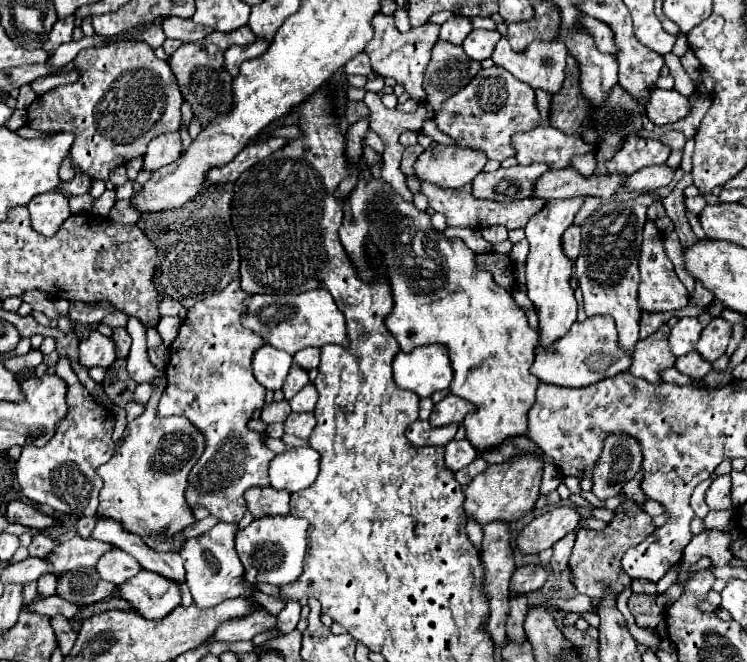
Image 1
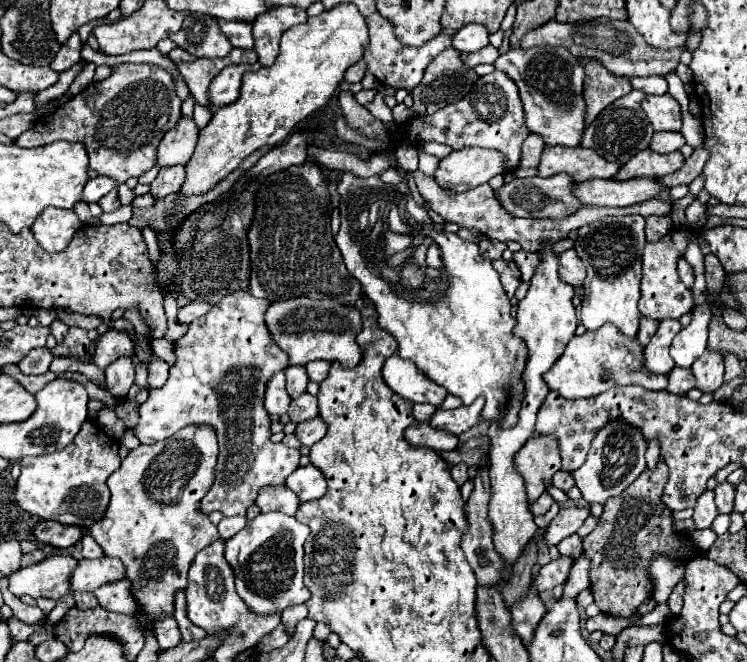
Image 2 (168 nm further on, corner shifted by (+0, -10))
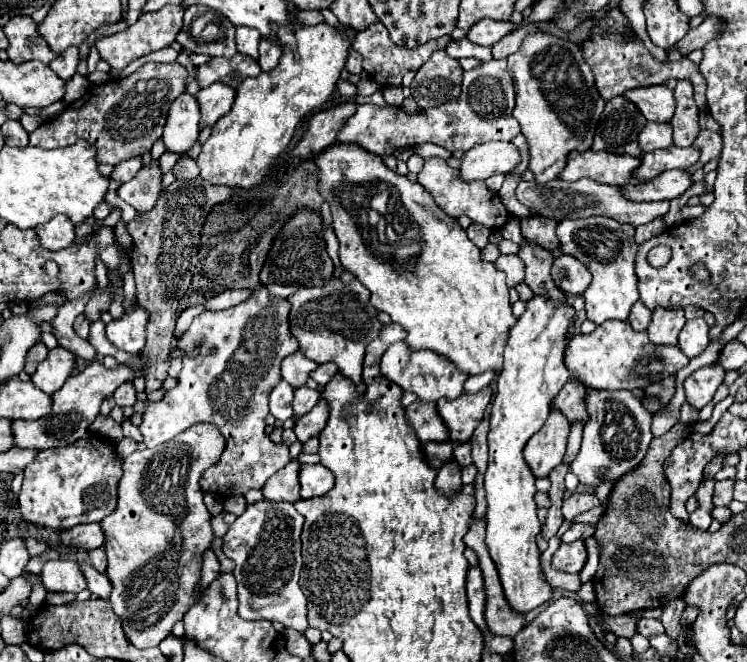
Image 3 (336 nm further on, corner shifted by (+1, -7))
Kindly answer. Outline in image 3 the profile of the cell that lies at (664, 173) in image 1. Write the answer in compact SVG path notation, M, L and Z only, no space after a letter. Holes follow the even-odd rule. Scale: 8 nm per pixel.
M701 131L701 133L697 135L697 139L695 139L695 143L693 143L693 145L695 145L695 147L699 147L701 157L699 157L699 161L697 161L693 167L689 167L689 169L687 169L687 173L689 173L689 175L691 175L691 173L695 173L697 169L701 169L701 167L703 167L707 161L711 161L713 157L719 157L721 147L723 147L719 133L713 133L713 131Z

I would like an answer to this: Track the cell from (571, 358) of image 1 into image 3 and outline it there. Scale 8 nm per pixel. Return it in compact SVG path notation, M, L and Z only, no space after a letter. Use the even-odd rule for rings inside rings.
M607 321L607 323L599 325L589 335L577 333L565 349L567 371L571 373L573 379L577 379L579 383L583 383L585 387L591 387L591 389L609 389L609 391L615 391L615 389L643 389L643 387L649 387L651 383L657 383L659 379L663 379L667 375L677 373L685 365L689 365L689 359L677 347L655 347L647 339L645 331L637 333L637 331L631 329L631 325L627 325L623 321Z

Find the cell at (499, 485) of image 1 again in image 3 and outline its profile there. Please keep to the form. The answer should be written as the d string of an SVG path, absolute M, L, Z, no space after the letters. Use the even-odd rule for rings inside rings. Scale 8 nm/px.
M551 411L545 425L527 441L523 455L537 479L549 477L549 473L563 461L567 435L567 419L563 419L559 411Z

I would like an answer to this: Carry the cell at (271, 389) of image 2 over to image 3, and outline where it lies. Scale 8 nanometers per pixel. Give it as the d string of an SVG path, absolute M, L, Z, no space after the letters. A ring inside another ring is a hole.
M281 381L279 385L273 387L271 395L269 395L269 409L271 415L279 421L285 421L289 417L293 417L291 411L291 401L293 401L293 387L287 385L285 381Z

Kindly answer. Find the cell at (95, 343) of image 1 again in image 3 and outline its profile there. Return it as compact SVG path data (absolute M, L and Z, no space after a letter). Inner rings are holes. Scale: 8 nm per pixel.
M141 307L127 311L121 319L107 323L107 339L127 353L139 353L145 343L147 313Z

